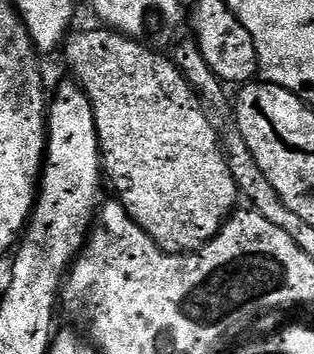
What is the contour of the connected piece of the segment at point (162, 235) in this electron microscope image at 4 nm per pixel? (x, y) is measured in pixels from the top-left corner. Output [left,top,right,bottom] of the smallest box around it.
[61,30,241,252]

